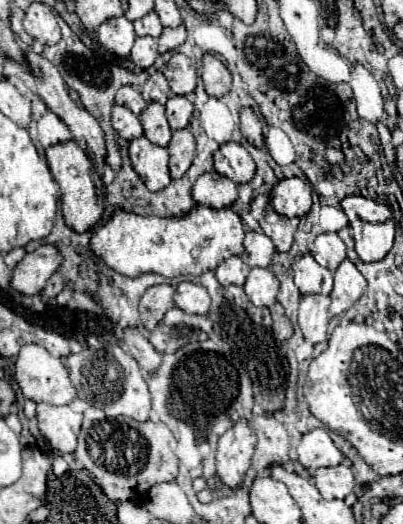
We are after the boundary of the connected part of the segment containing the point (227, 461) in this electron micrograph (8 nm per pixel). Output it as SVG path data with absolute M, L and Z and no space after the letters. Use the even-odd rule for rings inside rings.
M239 420L231 430L219 438L217 450L217 476L229 488L237 488L247 472L249 460L255 450L255 434L247 420Z

